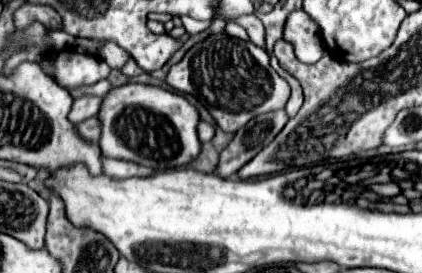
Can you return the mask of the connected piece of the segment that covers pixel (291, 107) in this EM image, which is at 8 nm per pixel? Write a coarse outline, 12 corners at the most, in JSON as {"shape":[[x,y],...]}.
{"shape":[[276,57],[270,65],[280,77],[284,77],[292,89],[286,103],[288,117],[294,117],[302,105],[302,87],[292,75],[288,75]]}

